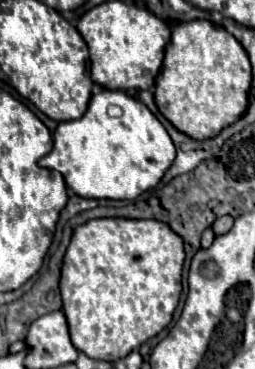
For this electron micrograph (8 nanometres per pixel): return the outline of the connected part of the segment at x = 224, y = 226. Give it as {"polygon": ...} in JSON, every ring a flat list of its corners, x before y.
{"polygon":[[222,216,222,218,218,218,218,220,212,224,214,234,216,234,216,236,226,234,226,232,232,228,232,222,234,222,234,218,232,218,232,216]]}

